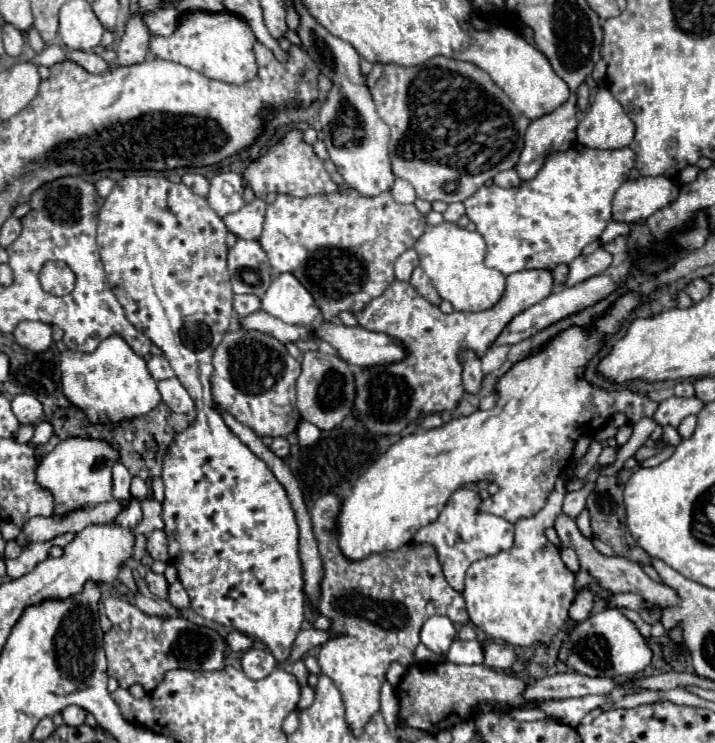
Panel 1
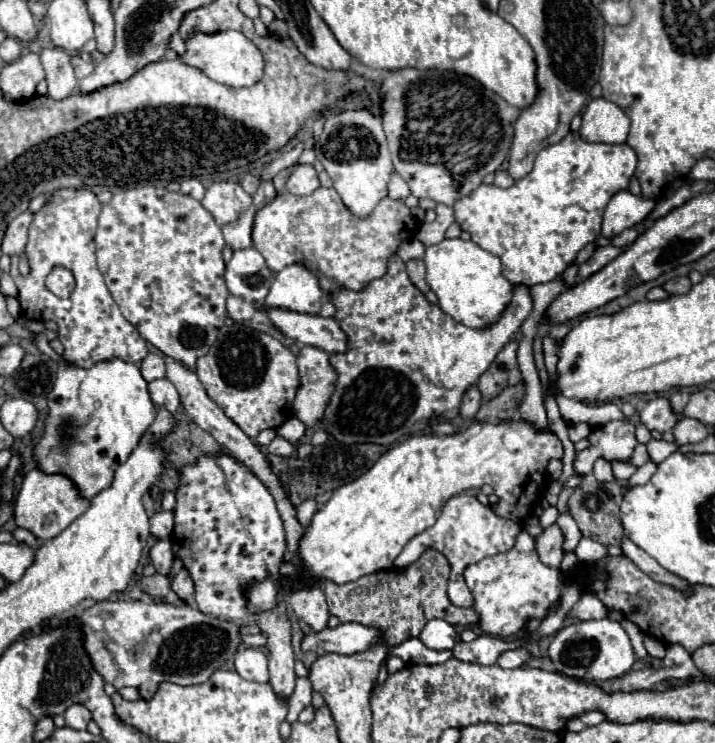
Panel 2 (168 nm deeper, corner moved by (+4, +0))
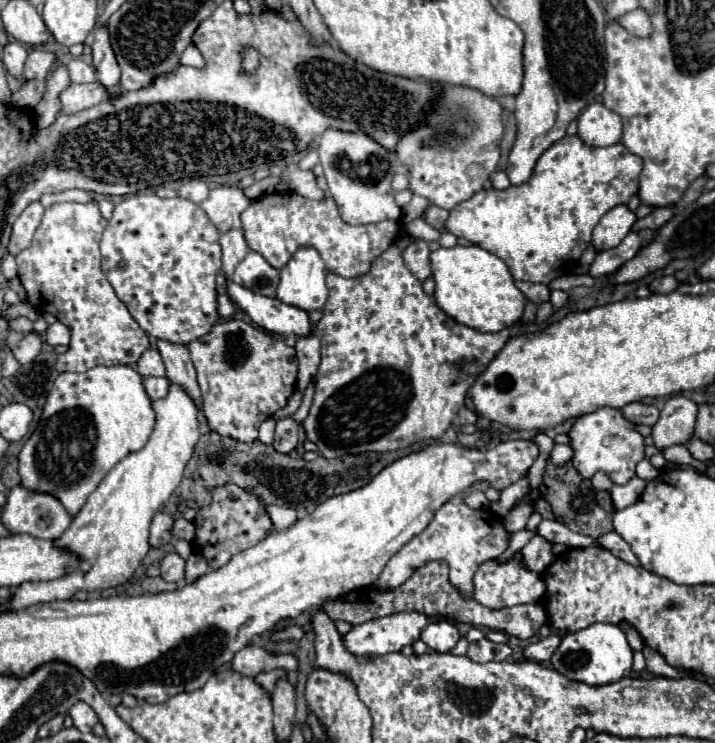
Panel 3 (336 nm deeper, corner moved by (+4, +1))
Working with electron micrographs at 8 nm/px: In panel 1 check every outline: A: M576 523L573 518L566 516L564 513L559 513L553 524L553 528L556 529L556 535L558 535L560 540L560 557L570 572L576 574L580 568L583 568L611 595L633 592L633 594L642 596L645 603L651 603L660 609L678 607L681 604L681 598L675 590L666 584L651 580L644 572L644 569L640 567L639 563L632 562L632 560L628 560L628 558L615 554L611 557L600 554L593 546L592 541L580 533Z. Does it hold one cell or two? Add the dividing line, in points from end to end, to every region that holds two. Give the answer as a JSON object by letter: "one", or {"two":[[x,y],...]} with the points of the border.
{"A":{"two":[[560,548],[570,547],[575,552],[581,567]]}}

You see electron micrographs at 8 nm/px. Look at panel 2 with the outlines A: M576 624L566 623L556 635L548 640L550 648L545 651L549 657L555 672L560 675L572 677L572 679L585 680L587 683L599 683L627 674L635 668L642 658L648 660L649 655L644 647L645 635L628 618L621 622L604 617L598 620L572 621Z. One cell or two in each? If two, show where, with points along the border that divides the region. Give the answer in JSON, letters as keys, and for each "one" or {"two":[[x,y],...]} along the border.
{"A":{"two":[[621,622],[620,625],[628,636],[633,652],[639,660]]}}

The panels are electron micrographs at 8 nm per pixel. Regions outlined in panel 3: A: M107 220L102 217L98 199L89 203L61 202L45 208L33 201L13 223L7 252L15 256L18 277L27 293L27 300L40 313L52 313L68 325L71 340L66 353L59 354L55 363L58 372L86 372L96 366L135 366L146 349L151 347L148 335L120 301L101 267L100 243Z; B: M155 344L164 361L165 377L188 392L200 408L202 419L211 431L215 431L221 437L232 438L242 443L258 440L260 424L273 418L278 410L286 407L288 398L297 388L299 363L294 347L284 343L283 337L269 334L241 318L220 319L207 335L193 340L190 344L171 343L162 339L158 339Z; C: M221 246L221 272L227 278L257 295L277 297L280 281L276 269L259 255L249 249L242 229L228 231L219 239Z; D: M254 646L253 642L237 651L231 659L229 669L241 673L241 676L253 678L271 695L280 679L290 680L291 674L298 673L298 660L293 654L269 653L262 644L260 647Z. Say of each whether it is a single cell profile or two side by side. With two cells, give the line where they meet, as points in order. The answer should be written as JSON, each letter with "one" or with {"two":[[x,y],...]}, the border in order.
{"A":{"two":[[45,208],[31,242],[27,247],[14,255]]},"B":{"two":[[187,344],[200,391],[200,409]]},"C":{"two":[[251,250],[235,266],[229,278]]},"D":{"two":[[290,674],[285,668],[277,667],[261,671],[253,678]]}}

